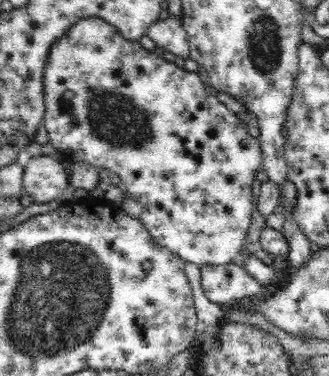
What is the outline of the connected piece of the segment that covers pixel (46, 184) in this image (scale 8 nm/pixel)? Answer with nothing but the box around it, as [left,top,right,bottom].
[22,155,69,203]

